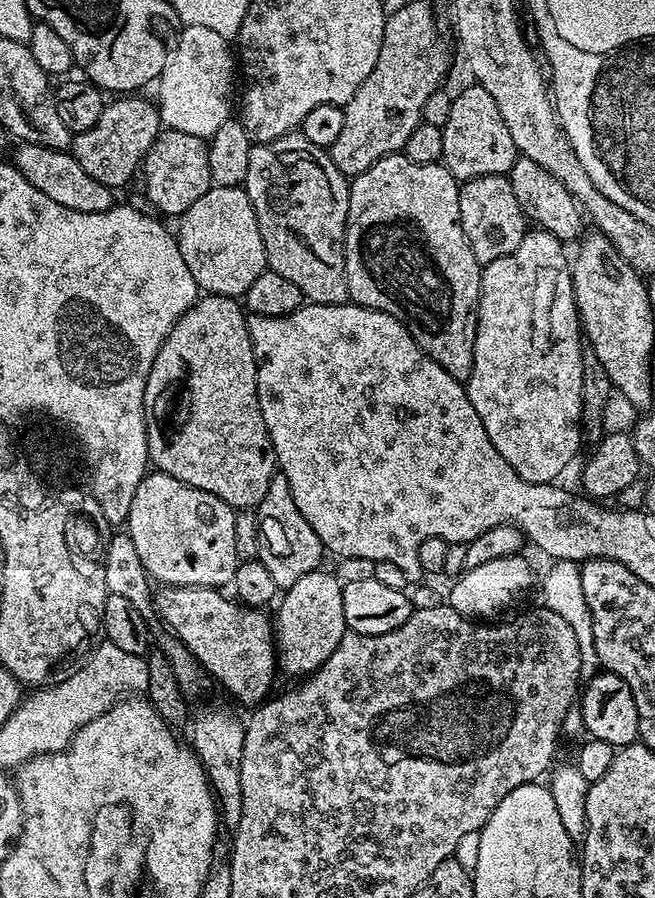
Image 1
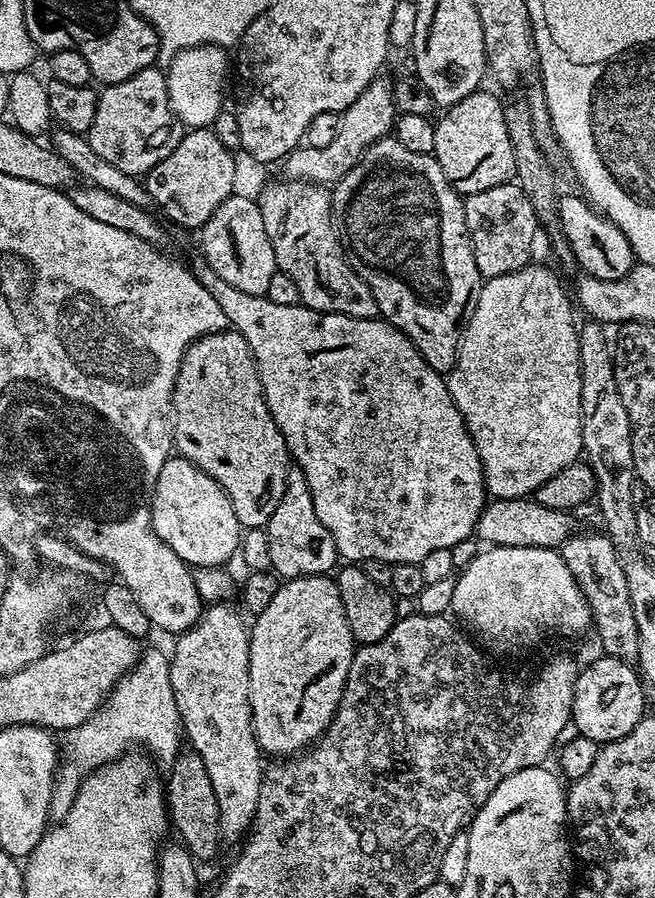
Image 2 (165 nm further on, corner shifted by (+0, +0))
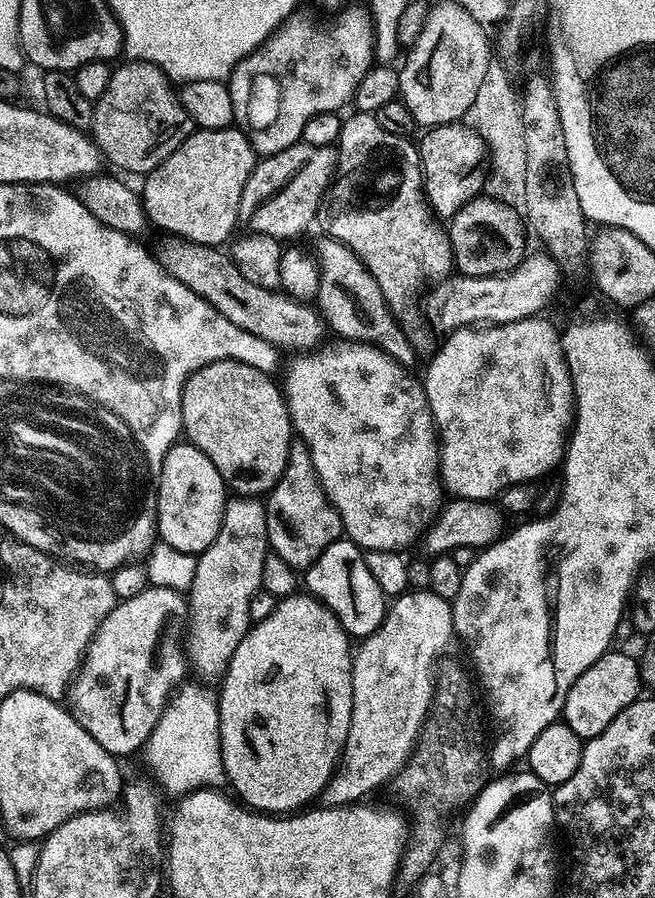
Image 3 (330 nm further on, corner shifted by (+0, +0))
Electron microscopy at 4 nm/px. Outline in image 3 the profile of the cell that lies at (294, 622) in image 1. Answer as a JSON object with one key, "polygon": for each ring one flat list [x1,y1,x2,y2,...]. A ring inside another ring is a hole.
{"polygon":[[293,594,277,599,274,610,270,614,266,614,266,618,255,621,249,627,248,632,242,638,242,642,238,642,238,650,234,650,234,654,230,658,228,669,222,677,222,685,224,684,224,686,220,690,220,696,218,694,220,749,222,750,224,775,230,788,232,784,233,790,231,789,231,791,249,809,261,814,292,814,309,805,306,803,310,800,315,801,319,797,320,791,328,785,333,773,338,768,344,751,346,734,350,730,350,722,352,721,352,658,354,648,353,645,348,645,350,637,338,622,335,614,324,605,324,601,317,600,311,594,300,595]]}

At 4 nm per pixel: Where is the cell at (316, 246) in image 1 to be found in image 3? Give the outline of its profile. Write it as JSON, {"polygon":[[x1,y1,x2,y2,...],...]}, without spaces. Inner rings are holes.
{"polygon":[[331,238,323,239,314,247,316,262,320,266,320,285,315,303,323,323,327,327,329,324,341,340,373,344,398,363,412,366,418,359,418,353,406,338,400,321,388,309,386,298,382,298,382,290,378,290,378,282,374,282,368,267,342,242]]}

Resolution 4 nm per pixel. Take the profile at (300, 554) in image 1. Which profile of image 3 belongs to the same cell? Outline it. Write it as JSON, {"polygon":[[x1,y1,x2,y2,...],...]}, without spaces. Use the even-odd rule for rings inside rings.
{"polygon":[[299,438,293,439,288,451,286,470,282,478,266,496,268,516,268,546,271,551,297,570,306,570,335,540,341,539,344,527,336,507,328,501,316,477,314,462,308,453,308,447]]}

